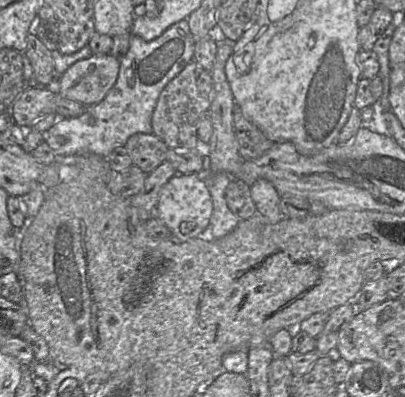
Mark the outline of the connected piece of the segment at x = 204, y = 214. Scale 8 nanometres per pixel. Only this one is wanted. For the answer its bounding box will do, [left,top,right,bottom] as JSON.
[155,173,212,242]

